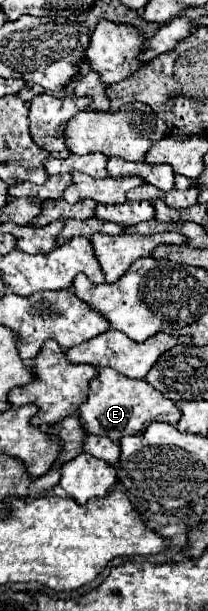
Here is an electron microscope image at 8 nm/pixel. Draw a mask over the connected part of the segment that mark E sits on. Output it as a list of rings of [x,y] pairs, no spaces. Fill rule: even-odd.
[[[99,368],[99,374],[91,380],[91,390],[87,402],[79,408],[79,420],[83,422],[83,430],[95,436],[107,436],[113,442],[119,442],[123,436],[143,432],[151,422],[167,422],[177,424],[181,418],[179,408],[159,394],[145,380],[129,380],[113,368]]]

